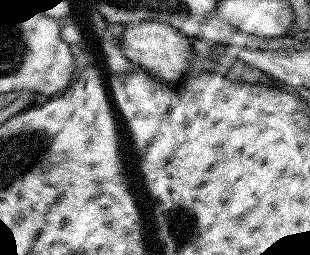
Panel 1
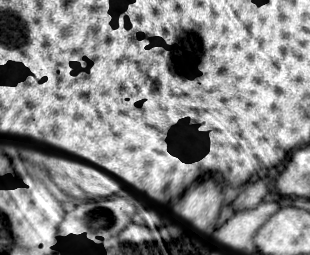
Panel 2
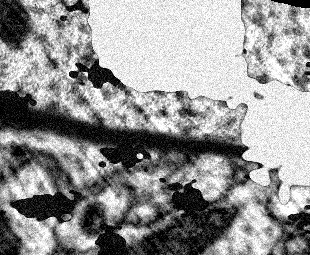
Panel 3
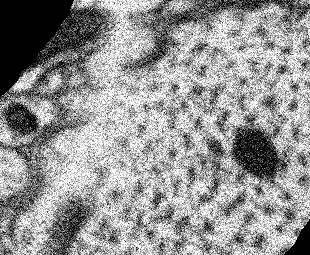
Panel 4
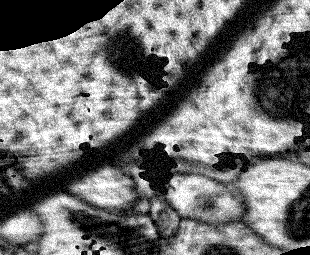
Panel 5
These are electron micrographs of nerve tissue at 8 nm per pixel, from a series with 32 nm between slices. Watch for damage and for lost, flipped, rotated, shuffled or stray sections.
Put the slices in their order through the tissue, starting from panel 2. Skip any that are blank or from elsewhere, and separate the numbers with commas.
2, 4, 3, 1, 5

